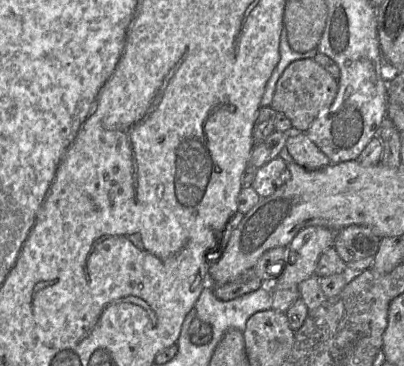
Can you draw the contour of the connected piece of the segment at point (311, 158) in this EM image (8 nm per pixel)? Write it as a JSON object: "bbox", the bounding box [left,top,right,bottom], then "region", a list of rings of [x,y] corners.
{"bbox":[285,132,331,169],"region":[[[291,132],[285,143],[293,161],[306,169],[321,169],[331,164],[329,158],[307,137],[305,132]]]}

